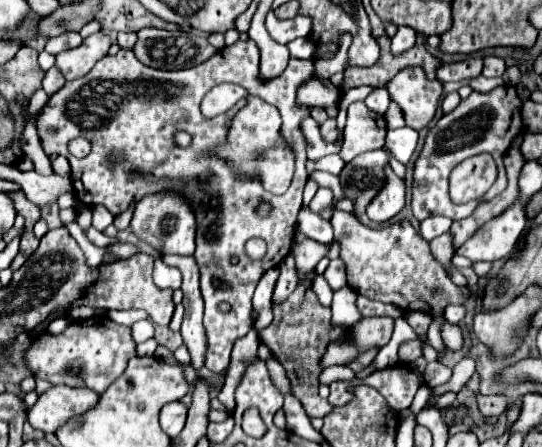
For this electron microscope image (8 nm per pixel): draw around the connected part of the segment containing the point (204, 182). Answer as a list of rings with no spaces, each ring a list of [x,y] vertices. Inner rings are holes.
[[[237,40],[235,44],[225,46],[223,50],[215,52],[215,56],[211,56],[207,62],[193,66],[189,70],[177,70],[177,72],[147,68],[135,58],[135,54],[131,50],[121,48],[115,56],[101,58],[97,62],[97,66],[89,74],[85,74],[83,78],[67,82],[57,94],[53,94],[49,98],[49,104],[45,106],[41,116],[37,118],[37,130],[39,130],[39,138],[43,142],[45,152],[49,156],[63,154],[71,162],[71,172],[73,172],[71,182],[73,182],[73,188],[75,188],[75,196],[83,204],[87,204],[87,206],[101,204],[113,216],[117,216],[117,214],[125,212],[129,206],[133,206],[135,202],[139,202],[141,198],[145,198],[147,194],[155,194],[155,192],[177,192],[189,202],[189,206],[191,206],[191,210],[197,218],[197,236],[195,236],[197,248],[195,248],[193,256],[199,264],[199,274],[201,274],[201,294],[203,294],[203,300],[205,300],[203,324],[205,324],[207,340],[209,340],[209,348],[207,348],[207,354],[205,354],[205,366],[213,372],[221,372],[229,366],[231,348],[233,348],[235,340],[241,338],[243,334],[247,334],[253,328],[251,298],[253,298],[253,292],[255,292],[259,278],[265,274],[265,270],[279,266],[279,262],[291,252],[291,240],[293,240],[293,232],[295,232],[295,224],[297,224],[297,214],[301,210],[301,196],[303,196],[303,188],[305,188],[305,182],[307,182],[307,170],[305,170],[307,138],[303,136],[301,124],[303,124],[305,118],[311,116],[311,110],[305,104],[297,104],[297,90],[303,86],[303,82],[307,82],[315,76],[315,60],[291,58],[285,72],[281,76],[269,80],[269,82],[259,82],[257,70],[259,70],[259,48],[251,40],[245,40],[245,42]],[[223,82],[239,84],[247,90],[249,96],[257,96],[257,98],[271,102],[279,108],[281,118],[283,118],[281,136],[285,138],[285,144],[295,154],[295,176],[293,176],[289,190],[283,196],[275,196],[275,194],[267,192],[257,178],[247,178],[247,176],[235,174],[235,168],[231,166],[231,162],[219,158],[217,154],[211,154],[217,146],[221,146],[227,140],[227,130],[231,128],[231,118],[249,102],[247,98],[241,98],[225,114],[219,114],[211,120],[203,118],[203,114],[199,110],[203,96],[213,86],[223,84]],[[175,130],[189,132],[193,136],[193,144],[187,148],[173,144],[173,132]],[[75,138],[87,138],[89,140],[91,152],[85,158],[75,158],[69,152],[69,142],[75,140]],[[261,200],[267,200],[273,206],[271,216],[267,216],[267,218],[255,218],[255,206]],[[249,238],[265,240],[267,254],[261,262],[251,262],[247,258],[245,242]],[[233,256],[239,258],[237,264],[231,262]],[[219,302],[229,302],[233,306],[233,310],[229,314],[221,314],[217,310]]]

